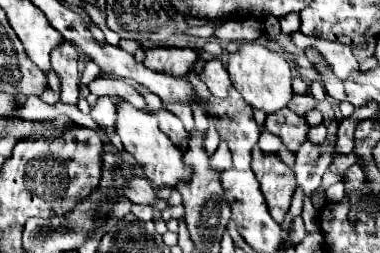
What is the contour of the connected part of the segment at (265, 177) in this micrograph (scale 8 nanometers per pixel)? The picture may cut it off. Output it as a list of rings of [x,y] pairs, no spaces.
[[[259,146],[253,148],[251,168],[261,184],[261,192],[269,206],[271,218],[277,224],[283,224],[283,218],[289,212],[293,192],[297,188],[295,172],[287,164],[283,164],[277,154],[263,154]]]

